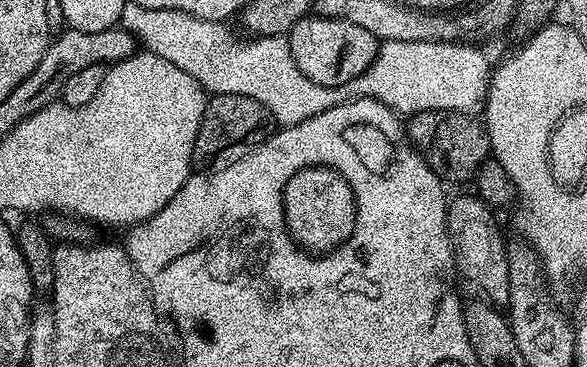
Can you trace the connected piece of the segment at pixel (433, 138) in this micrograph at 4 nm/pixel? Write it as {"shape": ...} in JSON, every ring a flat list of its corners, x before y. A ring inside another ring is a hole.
{"shape":[[428,110,417,113,409,117,408,135,410,143,443,182,450,183,451,180,454,184,462,184,465,180,473,181,480,165,492,156,483,121,462,112]]}

